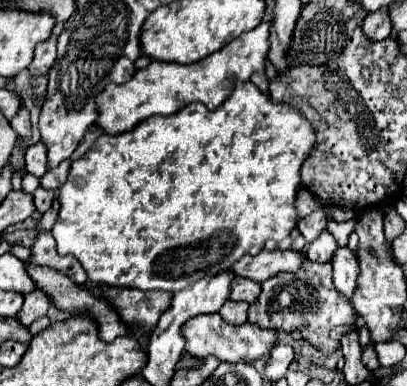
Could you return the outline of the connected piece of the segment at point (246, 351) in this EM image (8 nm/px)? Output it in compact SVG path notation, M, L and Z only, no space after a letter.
M218 313L212 315L196 315L192 317L184 327L182 333L186 337L186 351L194 357L216 357L220 361L228 361L232 365L244 361L244 363L254 363L262 355L268 355L272 347L278 343L278 335L274 329L262 329L252 323L244 325L230 325L226 323Z

